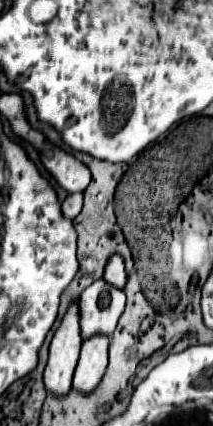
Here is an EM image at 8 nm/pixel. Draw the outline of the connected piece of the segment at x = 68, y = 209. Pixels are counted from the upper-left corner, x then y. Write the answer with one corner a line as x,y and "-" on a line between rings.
70,194
64,202
62,202
62,214
66,218
74,218
78,212
82,210
82,194

